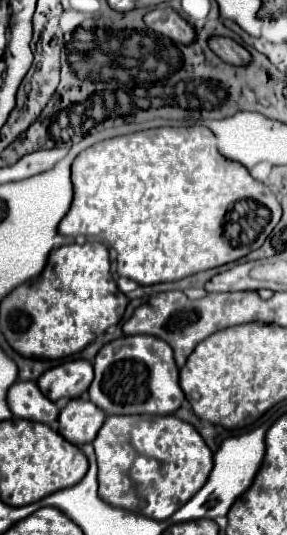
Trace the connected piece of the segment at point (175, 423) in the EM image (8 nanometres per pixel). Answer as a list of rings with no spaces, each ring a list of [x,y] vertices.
[[[108,416],[92,442],[98,458],[100,498],[112,506],[154,518],[170,518],[206,482],[212,452],[192,424],[176,416]]]

